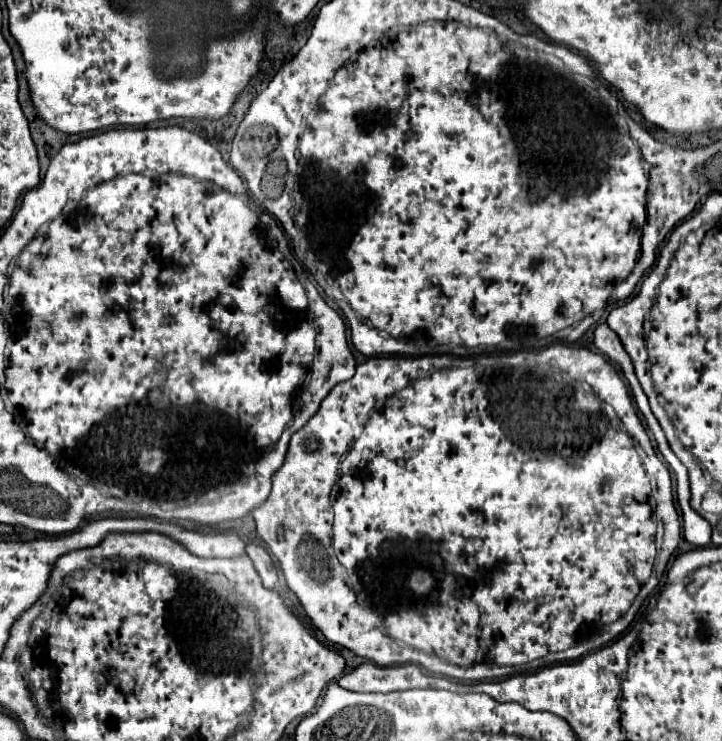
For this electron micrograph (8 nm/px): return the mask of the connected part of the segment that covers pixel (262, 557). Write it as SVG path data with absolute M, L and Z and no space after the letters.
M249 543L247 545L247 555L249 559L253 561L263 585L267 589L273 589L275 583L277 583L277 569L273 565L273 559L269 557L269 553L261 547L261 545L255 545L255 543Z

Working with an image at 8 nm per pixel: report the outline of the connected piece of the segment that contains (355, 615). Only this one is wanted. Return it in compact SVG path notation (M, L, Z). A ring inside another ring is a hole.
M571 325L539 341L539 347L531 347L531 349L513 347L509 351L505 349L505 352L499 355L488 354L483 355L481 359L463 359L463 363L475 363L475 365L465 365L465 367L463 363L455 367L457 357L449 357L449 355L443 355L443 357L373 357L361 363L357 367L357 373L349 381L339 383L323 399L319 411L309 419L309 423L303 429L299 429L297 435L291 437L285 463L273 475L273 489L267 501L253 511L253 517L257 523L257 533L265 541L268 551L279 562L289 589L297 595L307 617L325 635L327 641L341 645L353 651L355 655L363 657L365 661L371 661L383 667L397 665L397 663L417 663L433 675L449 677L457 681L483 681L483 679L493 679L493 677L495 679L509 677L513 673L519 675L523 673L525 667L541 667L549 663L563 663L563 661L579 659L583 653L589 653L589 651L595 651L607 645L631 625L635 615L625 615L625 613L629 611L641 587L647 583L649 575L653 573L653 559L657 555L653 531L657 531L659 519L663 521L663 527L665 527L663 545L661 545L661 571L665 571L667 561L679 543L679 533L681 533L679 515L675 511L673 493L671 493L670 472L673 472L673 469L659 453L657 439L651 433L649 425L647 429L643 424L641 425L642 421L638 416L639 407L635 403L629 381L625 379L619 363L611 361L607 355L595 347L594 335L592 342L590 340L587 342L588 349L563 345L567 342L576 342L587 332L587 329L588 327L577 327L577 331L573 331L573 325ZM411 569L425 569L427 573L433 575L435 587L431 589L429 595L415 595L409 589L407 571ZM481 665L517 667L517 669L487 671L487 667L481 667Z

